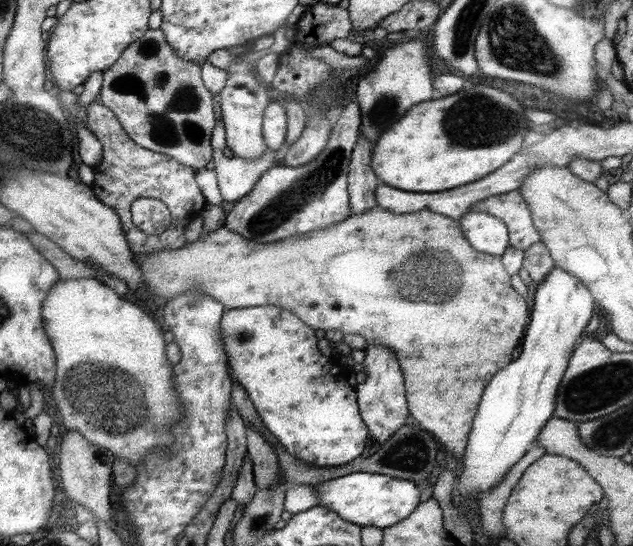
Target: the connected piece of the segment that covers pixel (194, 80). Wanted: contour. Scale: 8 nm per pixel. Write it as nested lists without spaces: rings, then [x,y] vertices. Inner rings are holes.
[[[161,28],[149,29],[132,42],[102,75],[98,101],[115,113],[136,145],[165,153],[194,170],[213,161],[210,140],[216,119],[212,93],[204,86],[199,66],[178,58]]]

